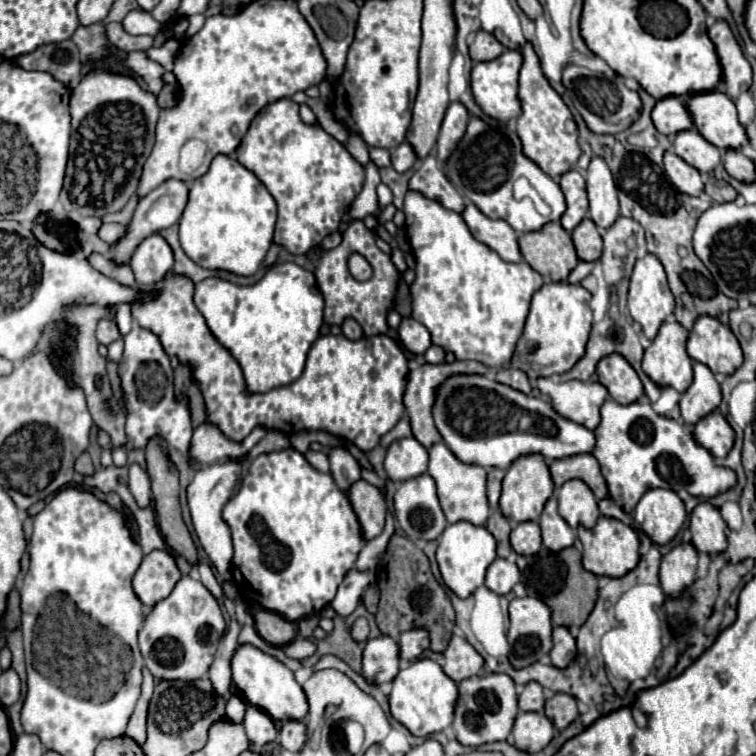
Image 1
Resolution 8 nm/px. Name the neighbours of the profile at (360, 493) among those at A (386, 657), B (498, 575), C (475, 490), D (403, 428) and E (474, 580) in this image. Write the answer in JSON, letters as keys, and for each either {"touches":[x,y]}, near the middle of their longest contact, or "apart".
{"A":"apart","B":"apart","C":"apart","D":"apart","E":"apart"}

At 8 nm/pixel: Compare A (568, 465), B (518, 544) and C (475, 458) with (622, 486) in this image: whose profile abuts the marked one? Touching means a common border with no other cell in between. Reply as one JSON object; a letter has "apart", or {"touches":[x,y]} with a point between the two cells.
{"A":{"touches":[601,473]},"B":"apart","C":{"touches":[594,440]}}

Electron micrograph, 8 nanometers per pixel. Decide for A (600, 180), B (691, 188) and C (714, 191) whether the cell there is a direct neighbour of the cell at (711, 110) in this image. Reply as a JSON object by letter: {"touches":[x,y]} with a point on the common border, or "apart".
{"A":"apart","B":"apart","C":"apart"}

